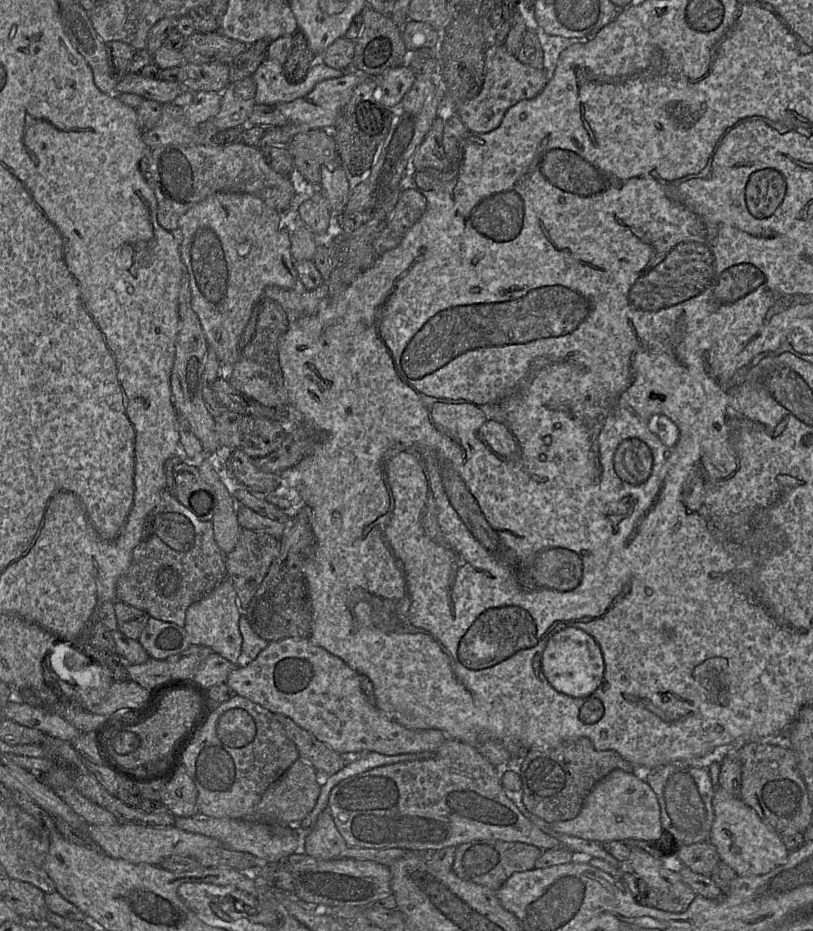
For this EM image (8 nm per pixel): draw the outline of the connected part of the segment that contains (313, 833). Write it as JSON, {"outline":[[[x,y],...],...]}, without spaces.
{"outline":[[[328,805],[328,807],[319,814],[312,829],[303,835],[303,850],[309,856],[328,861],[342,858],[342,853],[347,848],[348,845],[336,828]]]}

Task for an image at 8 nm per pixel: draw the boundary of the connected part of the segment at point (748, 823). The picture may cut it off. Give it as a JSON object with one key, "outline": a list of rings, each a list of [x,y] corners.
{"outline":[[[717,786],[712,803],[715,818],[709,842],[717,849],[721,861],[734,869],[738,876],[763,875],[787,861],[790,852],[779,833],[770,828],[740,797]]]}

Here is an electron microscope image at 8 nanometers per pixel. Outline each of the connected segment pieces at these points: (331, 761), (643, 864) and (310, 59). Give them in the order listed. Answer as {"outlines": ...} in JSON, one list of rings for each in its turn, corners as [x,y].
{"outlines":[[[[275,714],[275,717],[283,726],[287,737],[297,747],[299,757],[316,770],[324,771],[331,776],[345,767],[346,763],[341,754],[318,740],[312,733],[283,714]]],[[[631,847],[628,858],[633,873],[646,883],[646,898],[639,903],[671,913],[688,909],[697,894],[683,882],[679,872],[664,866],[663,860],[653,857],[639,847]]],[[[298,29],[292,35],[292,47],[283,64],[284,74],[289,83],[303,82],[317,58],[308,46],[305,35]]]]}

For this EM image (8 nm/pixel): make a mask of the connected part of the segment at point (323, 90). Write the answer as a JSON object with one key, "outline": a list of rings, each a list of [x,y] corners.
{"outline":[[[349,70],[344,72],[345,74],[341,77],[318,82],[304,97],[274,105],[289,122],[287,127],[281,128],[286,128],[291,136],[297,132],[311,129],[332,130],[341,109],[350,100],[353,89],[367,77],[370,77],[361,71]]]}

